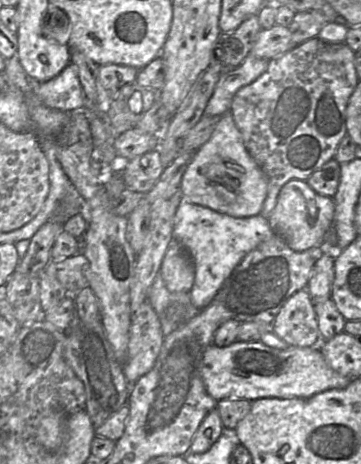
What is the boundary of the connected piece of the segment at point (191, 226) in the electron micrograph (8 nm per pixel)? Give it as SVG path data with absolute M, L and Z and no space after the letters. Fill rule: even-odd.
M182 195L174 217L173 238L187 250L194 263L195 281L190 291L192 304L198 310L208 306L240 261L273 234L268 219L261 214L232 217L196 205Z

